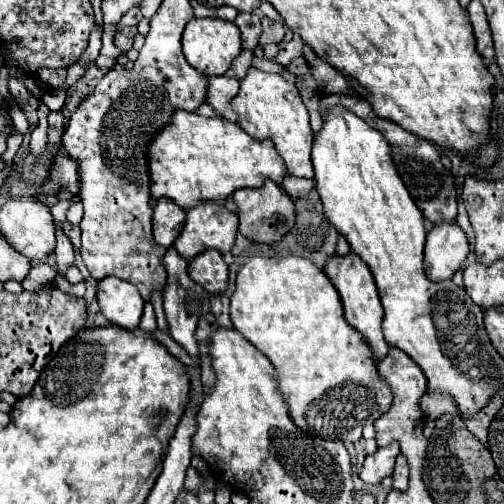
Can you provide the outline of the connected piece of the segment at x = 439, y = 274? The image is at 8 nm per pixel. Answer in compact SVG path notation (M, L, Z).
M456 223L434 225L426 237L424 271L432 281L446 281L462 267L470 251L464 231Z

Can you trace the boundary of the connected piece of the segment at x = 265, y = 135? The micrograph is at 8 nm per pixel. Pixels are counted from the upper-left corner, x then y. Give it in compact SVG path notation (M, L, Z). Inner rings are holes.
M250 67L248 75L242 79L242 87L232 101L234 111L240 115L240 125L256 141L274 141L276 151L286 161L286 169L294 177L314 179L314 169L310 161L310 151L314 143L314 133L310 129L310 115L296 85L288 83L278 73L264 73ZM256 71L256 73L254 73Z

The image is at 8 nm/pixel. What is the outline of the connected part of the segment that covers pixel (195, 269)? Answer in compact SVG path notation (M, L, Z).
M206 249L188 265L190 277L210 293L224 293L228 285L228 265L216 249Z

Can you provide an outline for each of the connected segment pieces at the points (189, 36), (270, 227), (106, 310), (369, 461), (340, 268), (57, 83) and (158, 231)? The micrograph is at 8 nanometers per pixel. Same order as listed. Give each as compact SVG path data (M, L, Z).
M190 19L182 35L182 51L186 61L204 75L224 75L232 61L240 55L240 31L232 21L218 19Z
M266 179L264 185L258 189L238 189L234 191L232 197L238 207L240 233L252 241L260 241L260 243L280 241L286 235L286 231L294 227L294 217L296 217L294 201L272 179Z
M106 277L98 281L96 299L100 311L110 323L118 323L122 329L136 329L142 317L144 299L140 297L138 289L118 277Z
M390 443L386 447L378 447L376 453L368 455L364 461L364 469L360 473L360 479L364 483L380 483L386 475L392 475L394 461L400 453L398 443Z
M350 251L344 257L340 257L340 255L330 257L328 263L324 265L324 273L330 277L330 281L334 283L334 287L338 289L338 293L342 297L344 311L346 311L346 321L368 339L372 351L376 353L376 359L382 359L388 353L390 347L388 347L388 343L384 341L384 335L382 335L384 311L382 311L378 289L376 289L376 283L374 283L374 277L372 277L368 265L354 251Z
M42 69L36 73L36 77L40 79L40 83L44 83L48 89L58 89L64 85L66 79L66 69Z
M160 199L156 203L154 215L152 215L154 241L162 247L170 247L174 243L174 239L180 235L184 219L186 219L184 209L174 205L174 201L170 201L170 199Z

